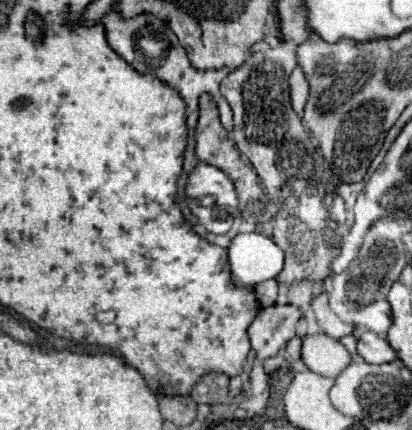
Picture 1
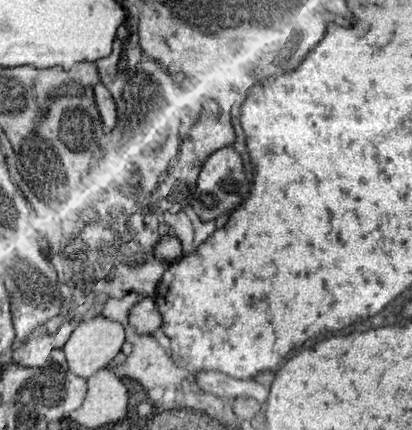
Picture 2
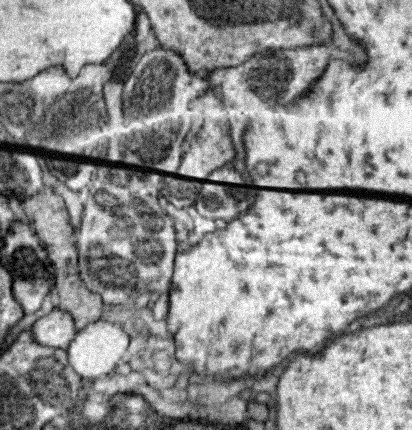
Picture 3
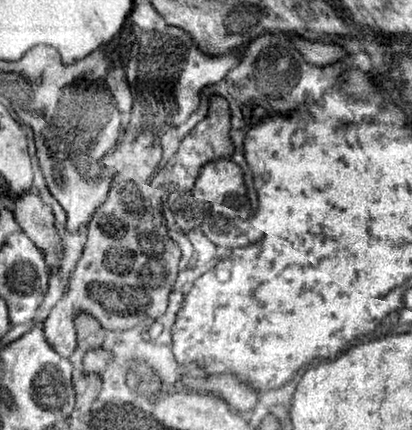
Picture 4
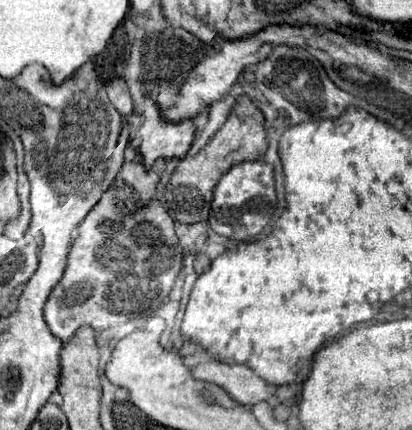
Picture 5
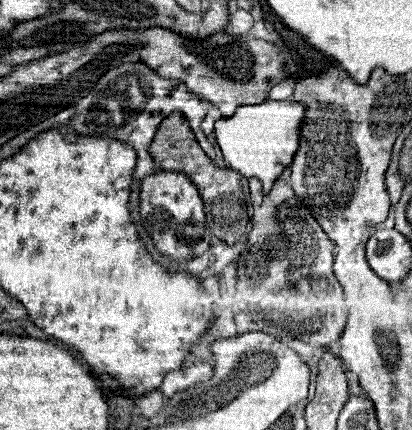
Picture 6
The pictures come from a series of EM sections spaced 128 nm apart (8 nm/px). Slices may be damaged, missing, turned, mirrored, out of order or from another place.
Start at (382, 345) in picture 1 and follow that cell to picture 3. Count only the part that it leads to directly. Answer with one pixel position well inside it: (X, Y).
(57, 329)

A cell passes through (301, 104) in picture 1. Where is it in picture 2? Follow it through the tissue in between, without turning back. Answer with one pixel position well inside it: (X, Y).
(104, 97)

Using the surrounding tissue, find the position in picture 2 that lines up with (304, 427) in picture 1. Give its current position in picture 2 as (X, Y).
(110, 417)

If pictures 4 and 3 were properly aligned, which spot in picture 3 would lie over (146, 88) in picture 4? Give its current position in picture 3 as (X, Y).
(147, 104)

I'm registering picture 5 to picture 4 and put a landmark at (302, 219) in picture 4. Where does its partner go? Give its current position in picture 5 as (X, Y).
(318, 217)

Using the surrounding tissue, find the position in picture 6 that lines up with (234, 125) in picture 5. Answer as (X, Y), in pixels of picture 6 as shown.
(190, 132)

